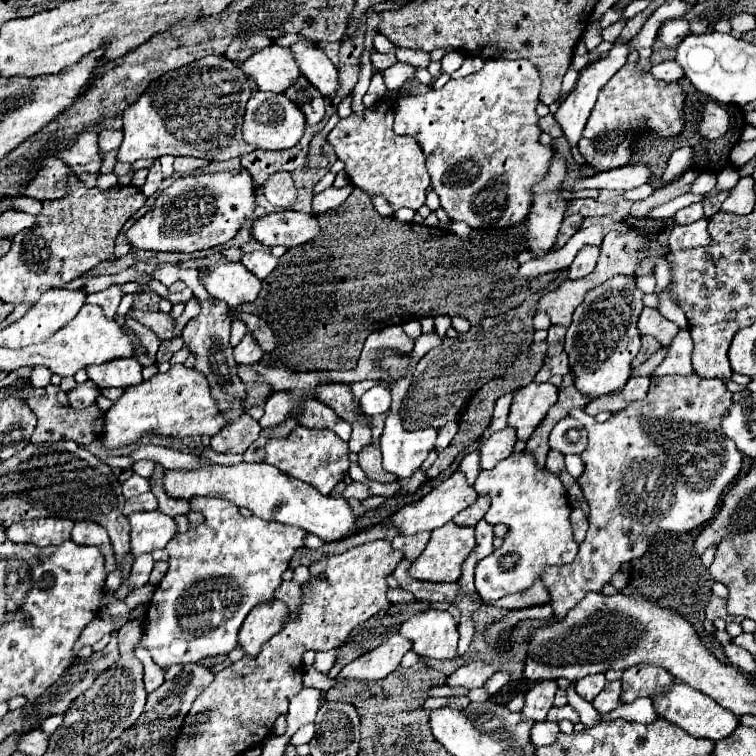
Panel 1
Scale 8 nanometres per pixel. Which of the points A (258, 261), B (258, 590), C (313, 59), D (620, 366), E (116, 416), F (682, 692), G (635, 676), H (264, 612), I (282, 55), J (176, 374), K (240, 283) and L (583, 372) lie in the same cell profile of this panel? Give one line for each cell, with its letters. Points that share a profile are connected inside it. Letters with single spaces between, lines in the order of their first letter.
A
B
C
D L
E J
F
G
H
I
K

